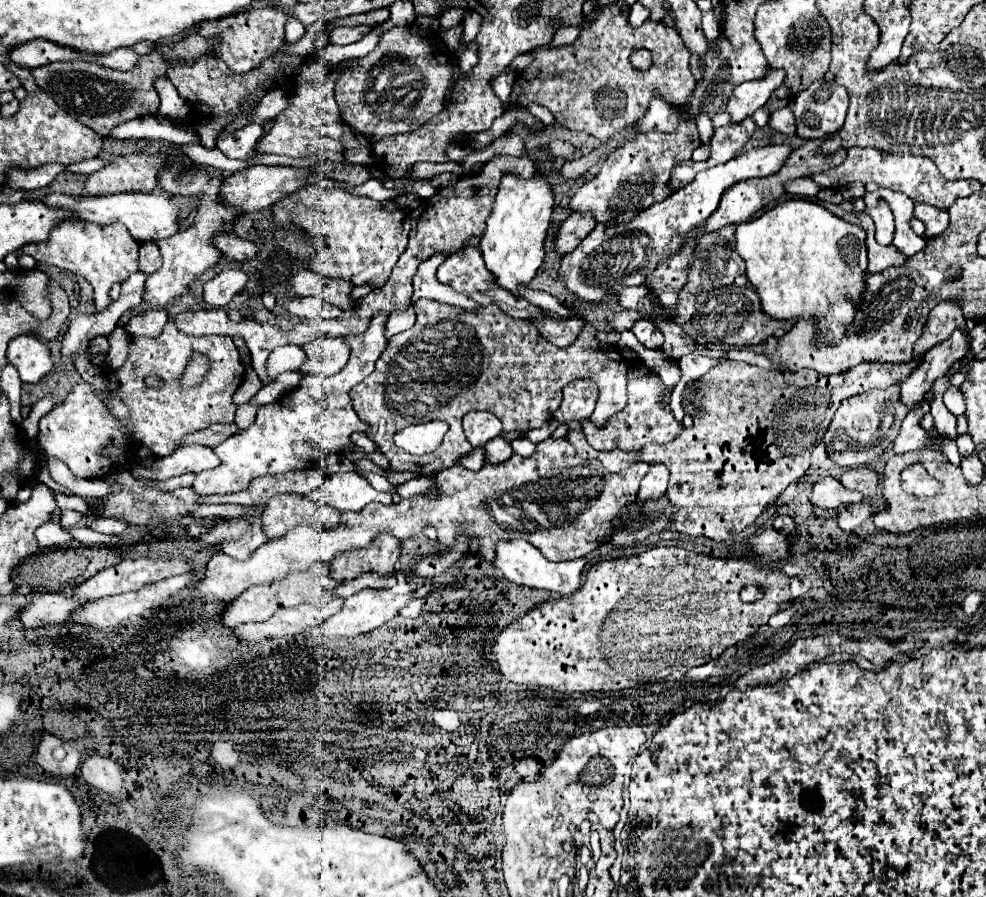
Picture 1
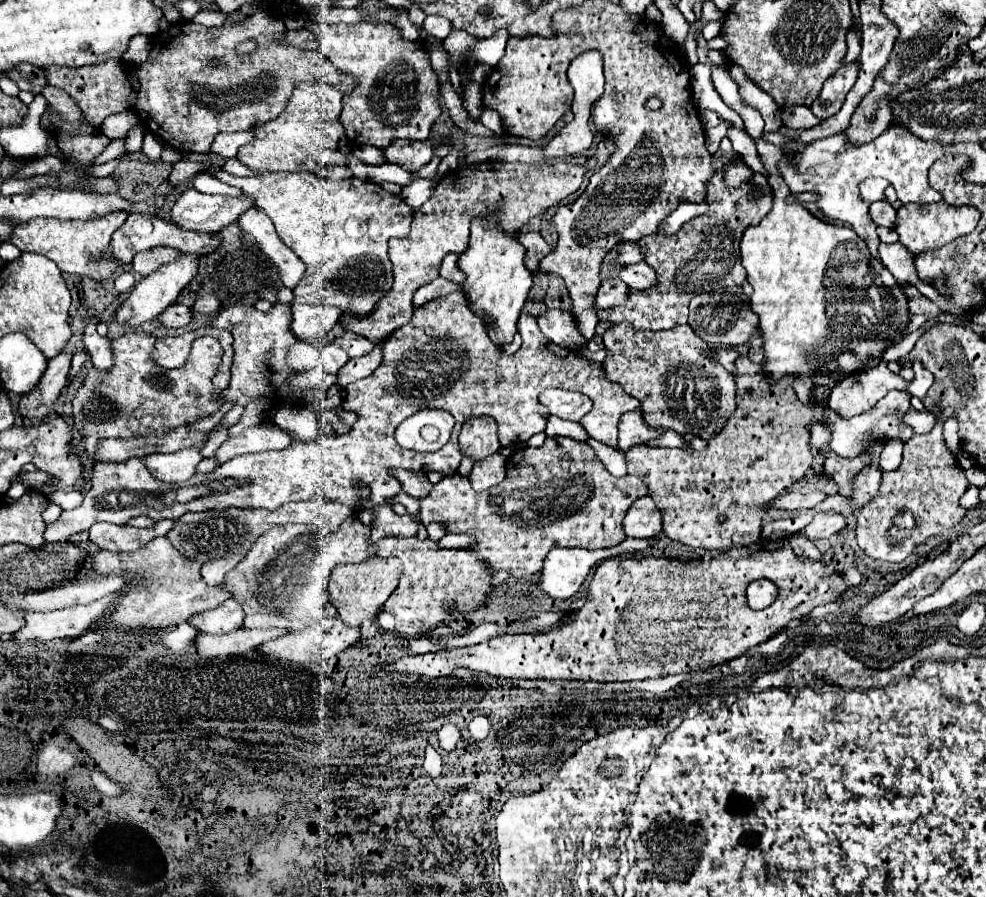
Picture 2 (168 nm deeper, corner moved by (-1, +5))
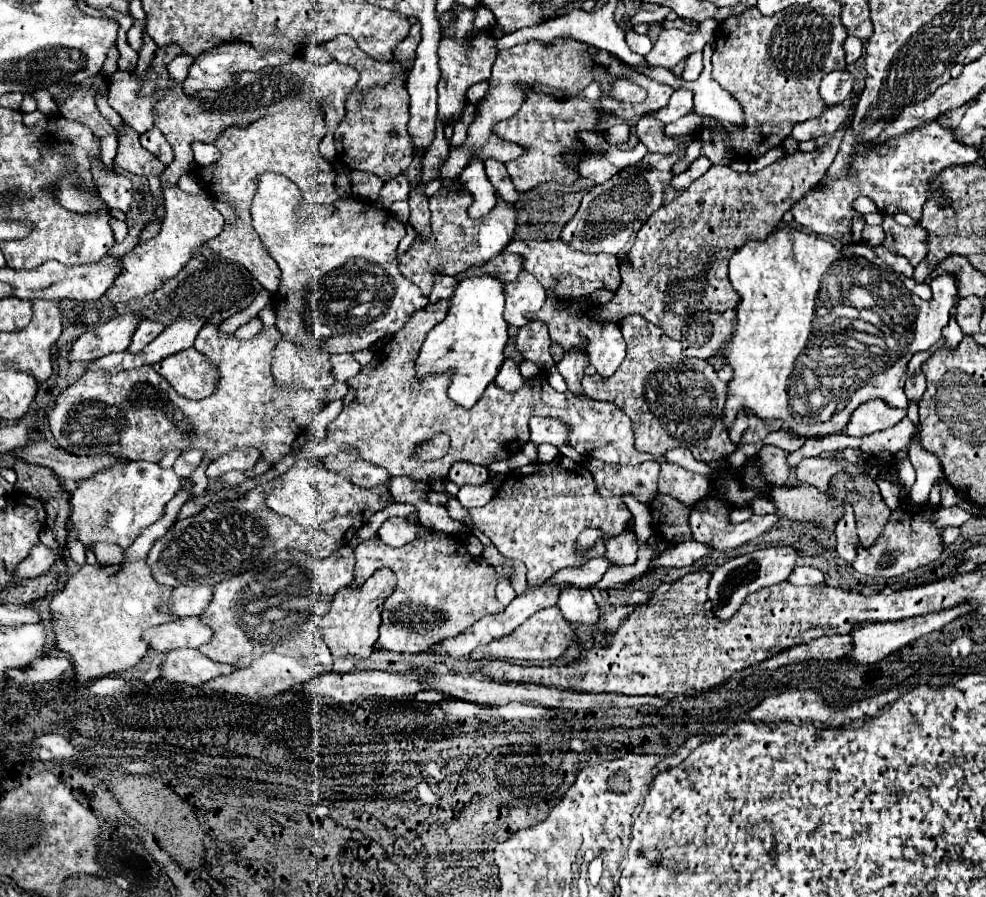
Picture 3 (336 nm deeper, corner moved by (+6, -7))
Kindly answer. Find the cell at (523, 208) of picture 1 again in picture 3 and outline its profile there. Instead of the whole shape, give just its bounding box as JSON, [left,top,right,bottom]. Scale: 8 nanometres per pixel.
[416,275,508,407]

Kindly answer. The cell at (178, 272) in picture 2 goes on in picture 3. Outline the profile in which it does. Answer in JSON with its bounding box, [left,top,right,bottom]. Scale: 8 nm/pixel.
[70,307,142,361]

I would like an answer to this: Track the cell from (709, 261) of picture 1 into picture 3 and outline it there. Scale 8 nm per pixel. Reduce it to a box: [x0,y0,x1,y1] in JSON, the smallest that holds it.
[588,127,848,339]

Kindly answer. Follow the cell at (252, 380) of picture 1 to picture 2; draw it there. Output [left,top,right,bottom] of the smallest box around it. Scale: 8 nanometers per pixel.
[190,402,234,432]

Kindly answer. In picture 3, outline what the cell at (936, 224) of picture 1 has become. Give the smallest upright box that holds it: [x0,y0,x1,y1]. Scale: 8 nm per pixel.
[882,215,928,267]

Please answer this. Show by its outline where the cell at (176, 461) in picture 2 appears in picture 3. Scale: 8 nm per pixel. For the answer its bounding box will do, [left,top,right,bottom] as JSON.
[70,461,180,547]

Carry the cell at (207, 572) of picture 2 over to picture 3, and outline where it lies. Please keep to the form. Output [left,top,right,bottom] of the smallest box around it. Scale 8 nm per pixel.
[170,585,212,617]

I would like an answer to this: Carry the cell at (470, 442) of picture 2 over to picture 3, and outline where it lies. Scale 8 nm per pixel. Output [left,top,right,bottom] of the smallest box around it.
[448,461,488,485]

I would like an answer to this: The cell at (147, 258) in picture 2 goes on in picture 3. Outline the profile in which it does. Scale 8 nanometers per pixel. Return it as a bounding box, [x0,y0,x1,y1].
[106,187,224,303]

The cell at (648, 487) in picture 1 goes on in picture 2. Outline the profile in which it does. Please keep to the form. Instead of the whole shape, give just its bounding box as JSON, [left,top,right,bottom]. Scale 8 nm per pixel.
[621,495,663,539]

